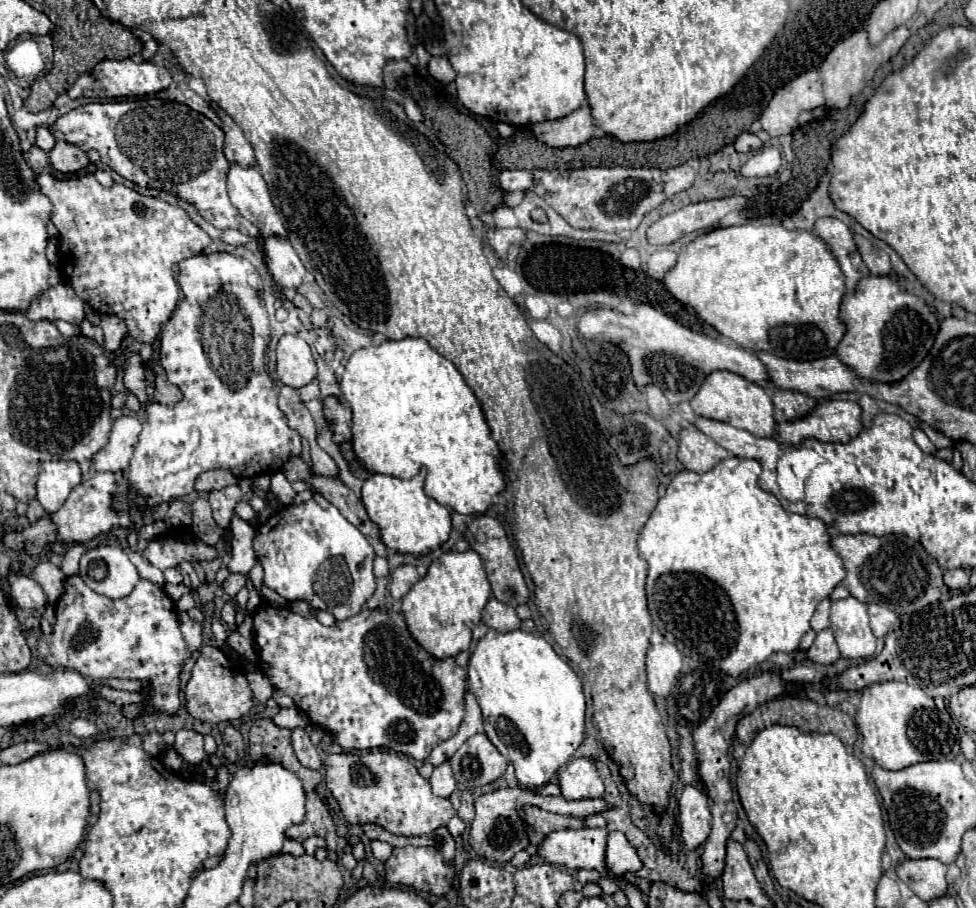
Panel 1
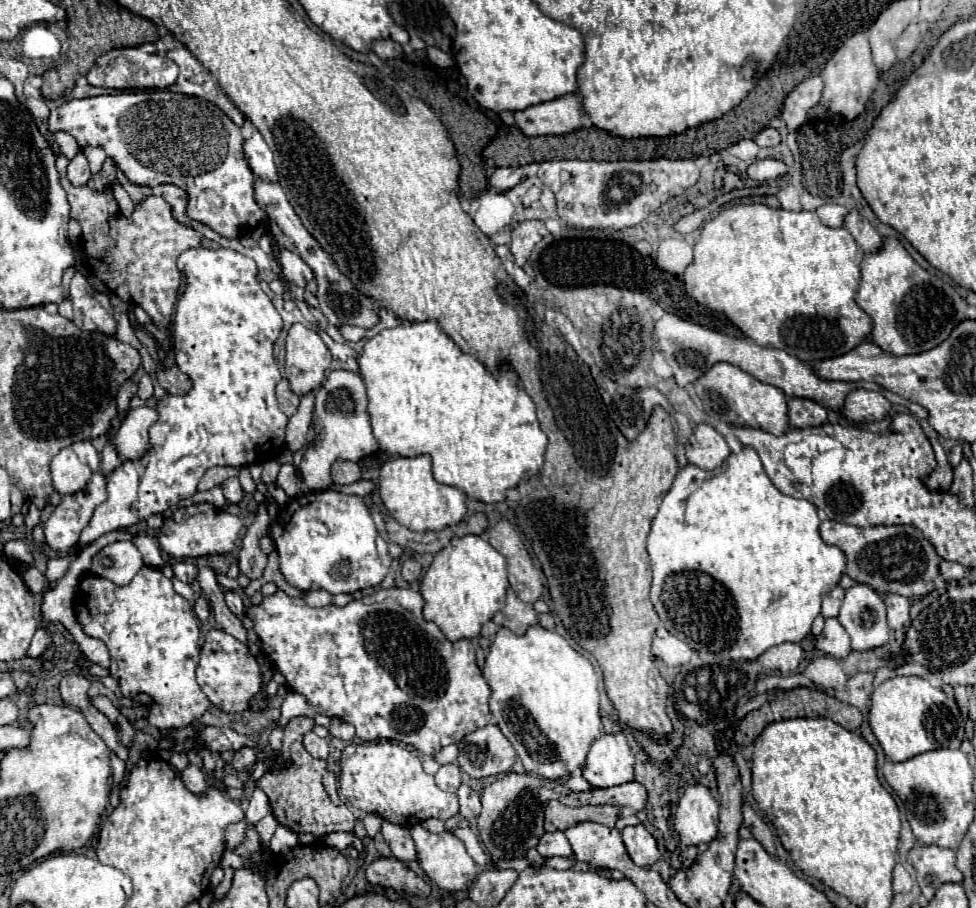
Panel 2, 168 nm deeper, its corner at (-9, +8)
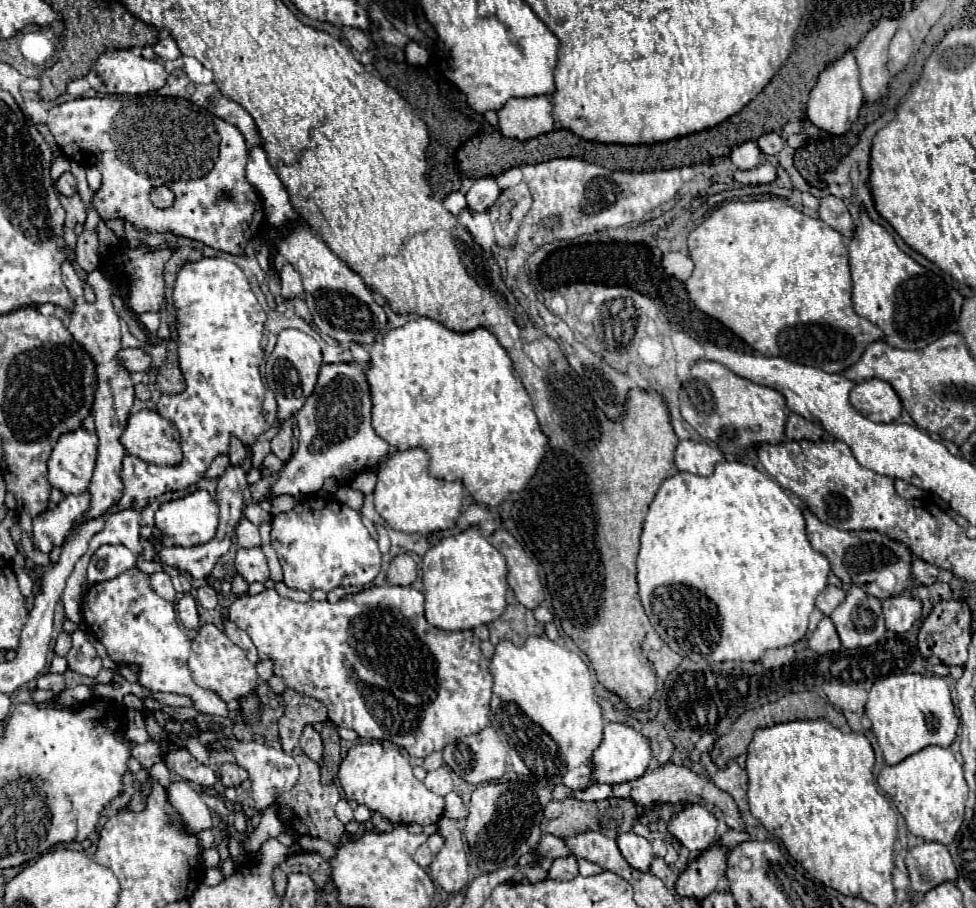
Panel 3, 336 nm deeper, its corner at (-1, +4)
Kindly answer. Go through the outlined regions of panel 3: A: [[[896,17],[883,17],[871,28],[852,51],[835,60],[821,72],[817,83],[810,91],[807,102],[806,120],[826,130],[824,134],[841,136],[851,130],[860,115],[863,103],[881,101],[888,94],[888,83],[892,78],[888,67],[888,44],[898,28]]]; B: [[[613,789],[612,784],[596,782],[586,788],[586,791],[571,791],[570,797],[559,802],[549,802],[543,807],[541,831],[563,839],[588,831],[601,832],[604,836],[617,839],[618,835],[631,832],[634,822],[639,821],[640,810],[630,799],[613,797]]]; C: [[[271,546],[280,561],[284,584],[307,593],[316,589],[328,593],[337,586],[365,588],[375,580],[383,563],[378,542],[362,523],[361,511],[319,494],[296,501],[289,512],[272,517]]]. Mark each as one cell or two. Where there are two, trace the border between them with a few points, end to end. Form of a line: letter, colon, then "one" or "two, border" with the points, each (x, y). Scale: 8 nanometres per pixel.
A: two, border (851, 51), (858, 68), (858, 81), (864, 101)
B: two, border (570, 797), (577, 797), (586, 801), (612, 797)
C: one

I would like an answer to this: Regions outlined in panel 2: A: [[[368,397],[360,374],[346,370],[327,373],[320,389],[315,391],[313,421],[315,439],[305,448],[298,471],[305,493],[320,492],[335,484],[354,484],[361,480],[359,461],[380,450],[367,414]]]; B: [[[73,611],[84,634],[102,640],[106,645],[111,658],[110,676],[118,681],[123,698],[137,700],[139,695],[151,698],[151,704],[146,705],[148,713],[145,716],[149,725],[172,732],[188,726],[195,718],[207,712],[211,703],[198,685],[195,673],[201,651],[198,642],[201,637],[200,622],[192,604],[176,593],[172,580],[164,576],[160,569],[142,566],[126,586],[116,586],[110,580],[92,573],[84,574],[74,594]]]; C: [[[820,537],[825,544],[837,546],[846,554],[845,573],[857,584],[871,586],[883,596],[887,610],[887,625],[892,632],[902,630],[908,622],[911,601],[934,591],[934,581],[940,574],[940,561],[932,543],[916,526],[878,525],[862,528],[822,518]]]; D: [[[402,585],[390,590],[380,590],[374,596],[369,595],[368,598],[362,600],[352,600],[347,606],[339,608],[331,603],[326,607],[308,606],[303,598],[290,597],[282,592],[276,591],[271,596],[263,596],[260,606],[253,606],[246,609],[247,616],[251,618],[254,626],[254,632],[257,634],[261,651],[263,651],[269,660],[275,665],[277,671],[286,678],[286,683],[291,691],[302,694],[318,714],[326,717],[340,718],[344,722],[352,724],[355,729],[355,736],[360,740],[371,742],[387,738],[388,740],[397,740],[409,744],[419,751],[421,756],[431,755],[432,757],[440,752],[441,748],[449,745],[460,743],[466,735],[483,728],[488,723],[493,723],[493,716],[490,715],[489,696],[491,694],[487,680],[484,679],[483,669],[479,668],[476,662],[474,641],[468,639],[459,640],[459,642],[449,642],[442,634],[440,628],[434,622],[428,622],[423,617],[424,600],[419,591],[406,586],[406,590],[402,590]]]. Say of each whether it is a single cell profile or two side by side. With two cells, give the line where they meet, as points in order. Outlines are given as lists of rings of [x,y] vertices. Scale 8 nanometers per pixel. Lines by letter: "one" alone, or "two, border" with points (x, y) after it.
A: two, border (358, 463), (350, 459), (337, 459), (330, 467), (330, 479), (333, 482)
B: one
C: two, border (883, 596), (888, 593), (896, 593), (911, 600)
D: one

